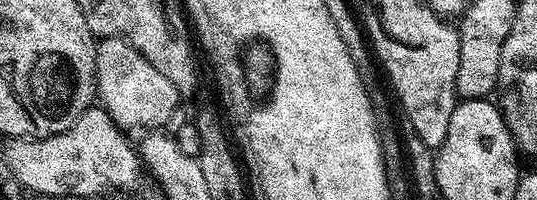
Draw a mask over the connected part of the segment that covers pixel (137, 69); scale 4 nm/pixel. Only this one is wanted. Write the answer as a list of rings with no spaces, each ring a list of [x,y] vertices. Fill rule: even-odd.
[[[106,36],[96,46],[96,96],[103,108],[112,116],[112,120],[119,124],[121,129],[140,128],[139,130],[156,130],[164,125],[166,118],[181,107],[182,97],[170,82],[170,78],[154,70],[143,54],[122,36]]]

